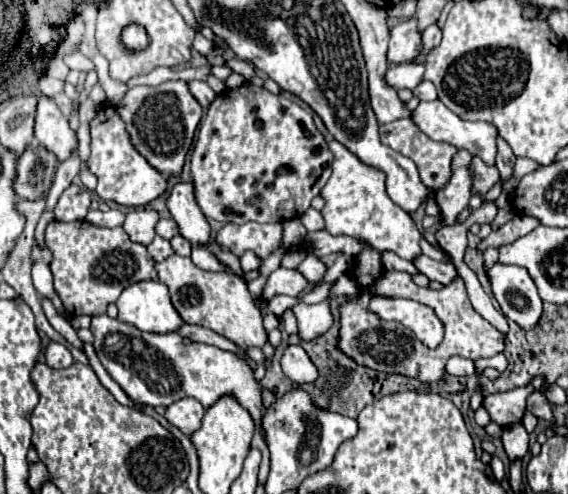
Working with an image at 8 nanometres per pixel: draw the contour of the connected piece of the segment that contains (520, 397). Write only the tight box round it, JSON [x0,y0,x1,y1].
[483,378,543,426]

